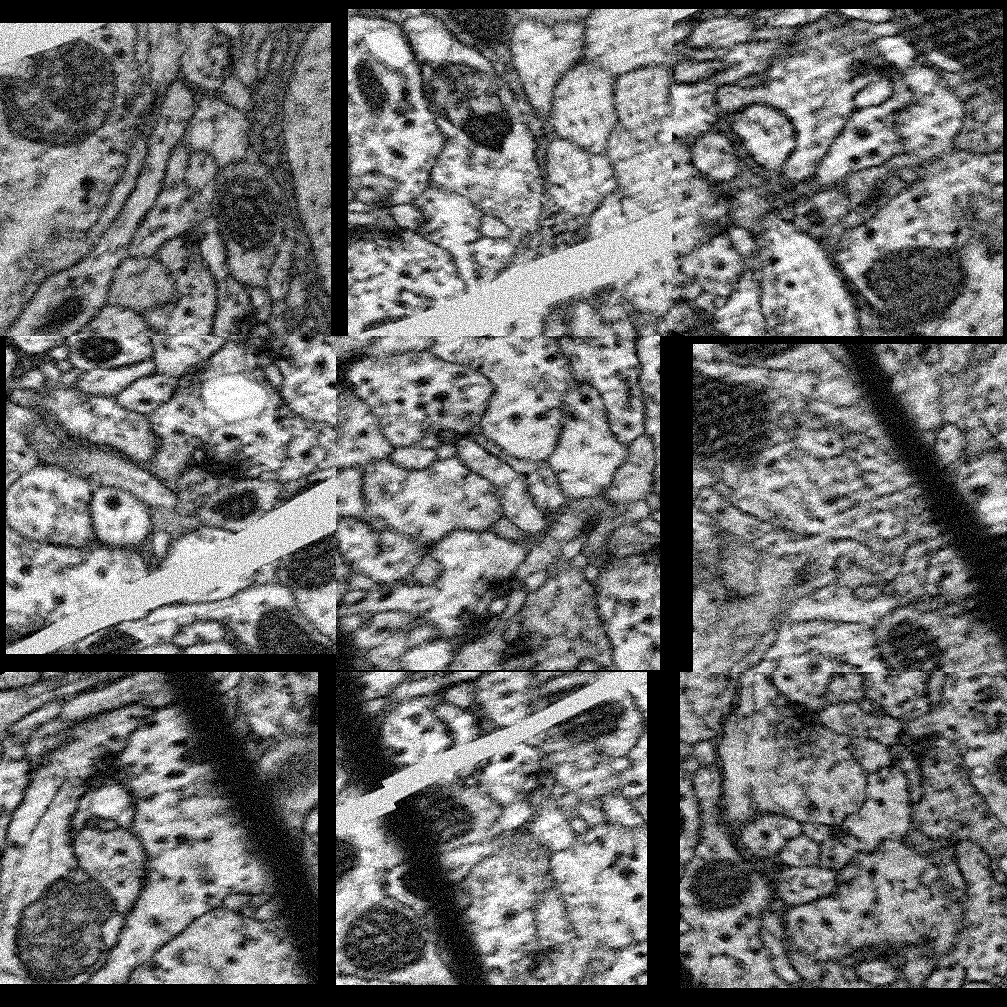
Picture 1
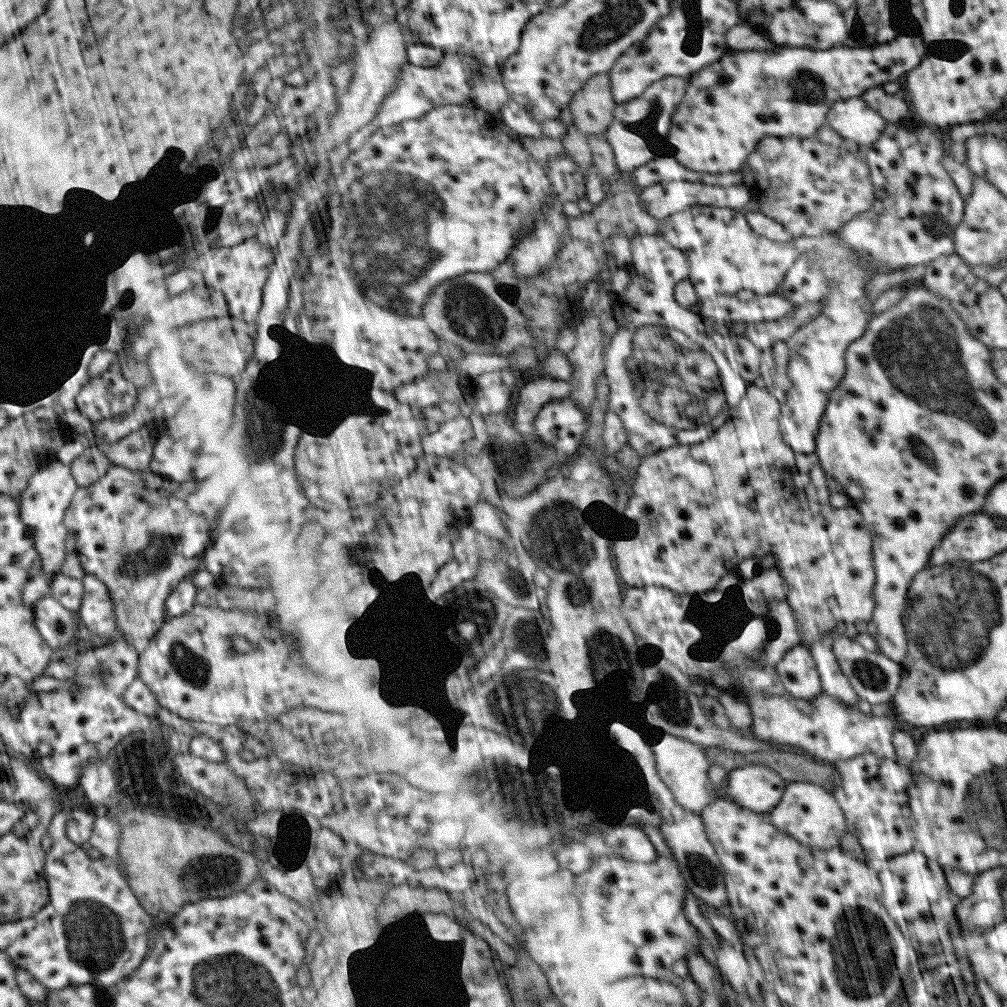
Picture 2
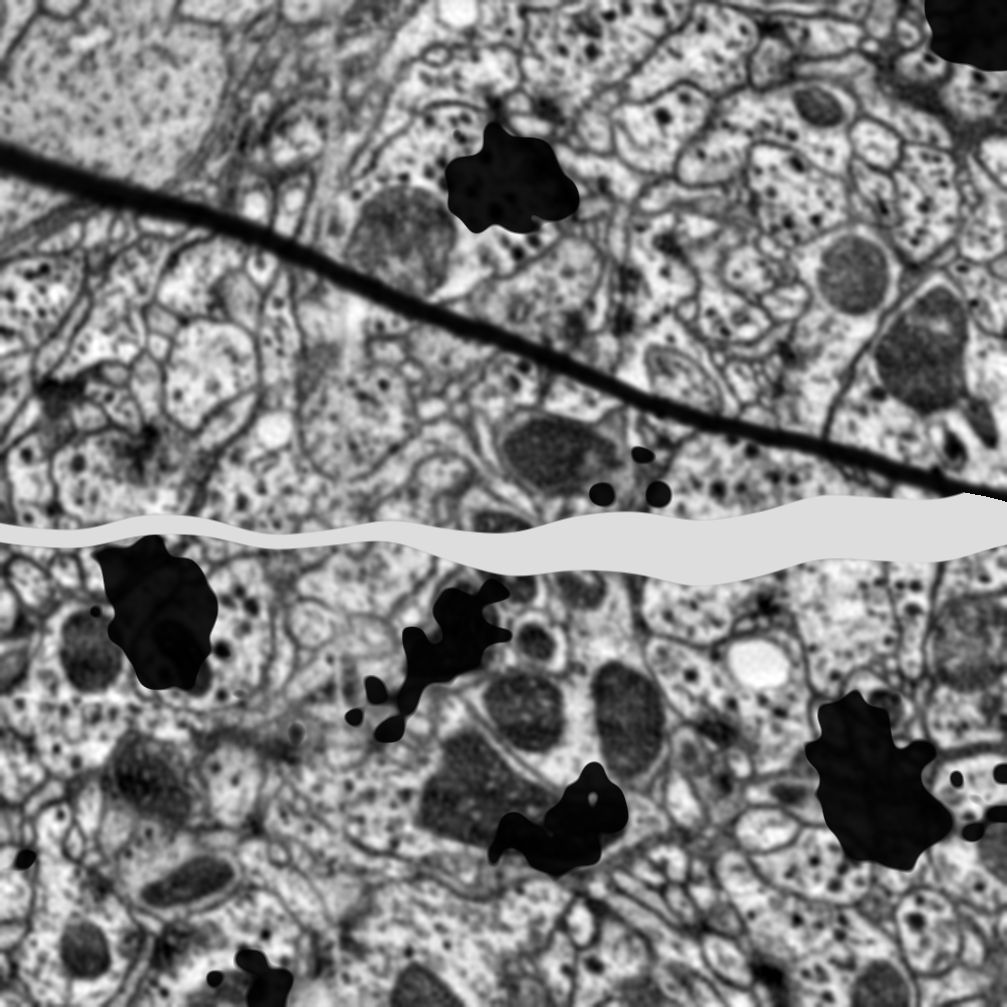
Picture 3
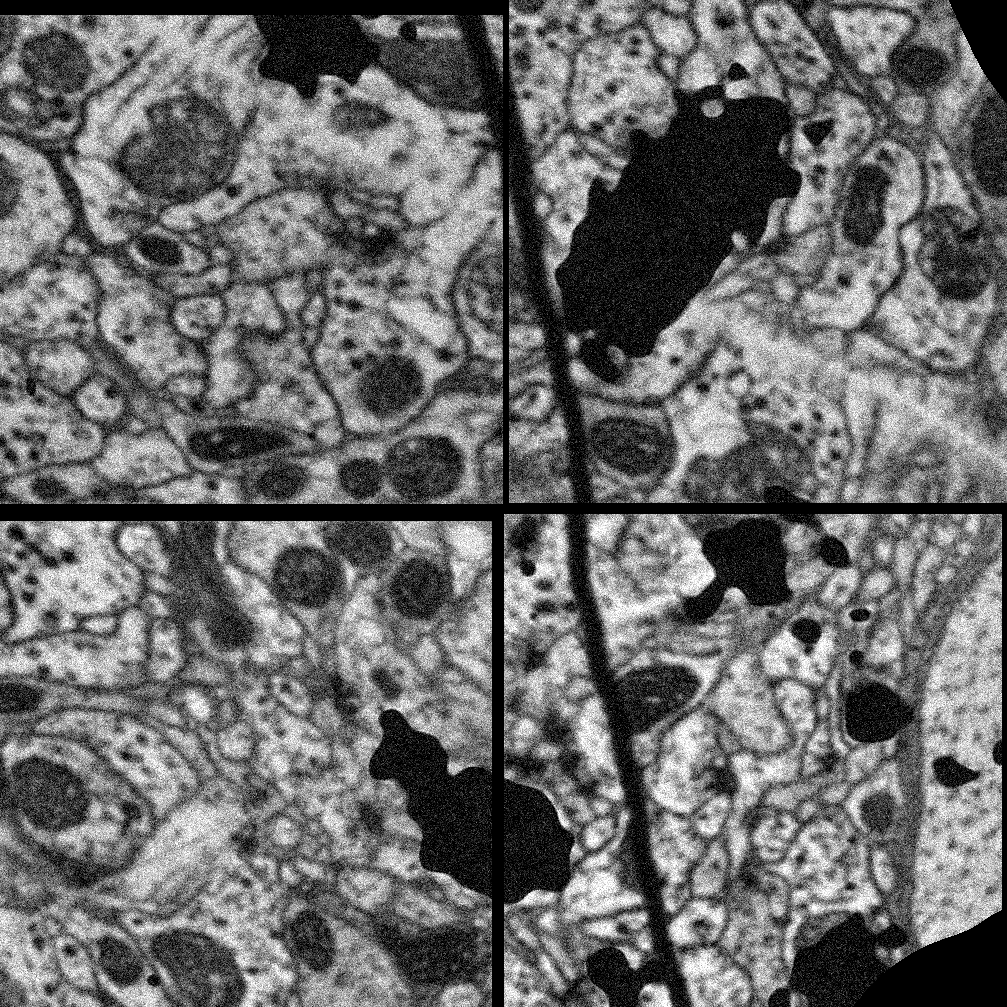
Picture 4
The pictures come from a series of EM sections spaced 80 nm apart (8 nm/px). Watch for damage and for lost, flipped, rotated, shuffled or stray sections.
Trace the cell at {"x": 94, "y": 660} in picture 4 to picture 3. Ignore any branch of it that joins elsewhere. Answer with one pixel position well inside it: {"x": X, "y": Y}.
{"x": 557, "y": 967}

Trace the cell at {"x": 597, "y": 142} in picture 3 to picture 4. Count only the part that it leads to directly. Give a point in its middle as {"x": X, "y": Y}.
{"x": 802, "y": 253}

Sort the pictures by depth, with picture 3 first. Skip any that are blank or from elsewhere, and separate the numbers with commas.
3, 1, 2, 4

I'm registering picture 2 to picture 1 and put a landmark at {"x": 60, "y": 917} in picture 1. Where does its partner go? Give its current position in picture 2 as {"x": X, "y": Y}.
{"x": 966, "y": 610}

